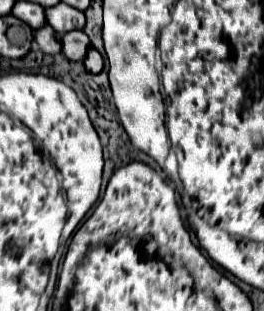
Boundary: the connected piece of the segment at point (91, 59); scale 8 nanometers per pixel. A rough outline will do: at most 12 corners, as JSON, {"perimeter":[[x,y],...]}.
{"perimeter":[[95,47],[87,51],[83,63],[87,71],[99,73],[103,57]]}

